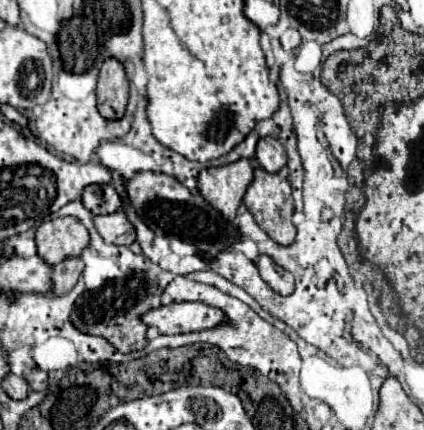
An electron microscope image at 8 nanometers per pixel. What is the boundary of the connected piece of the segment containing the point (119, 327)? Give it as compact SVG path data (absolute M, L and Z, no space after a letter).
M135 273L131 277L121 277L109 281L107 285L83 293L73 307L71 321L73 325L89 335L99 335L107 339L117 351L131 353L141 351L147 345L147 325L143 325L141 315L153 307L161 307L161 289L155 279L147 277L145 273Z

